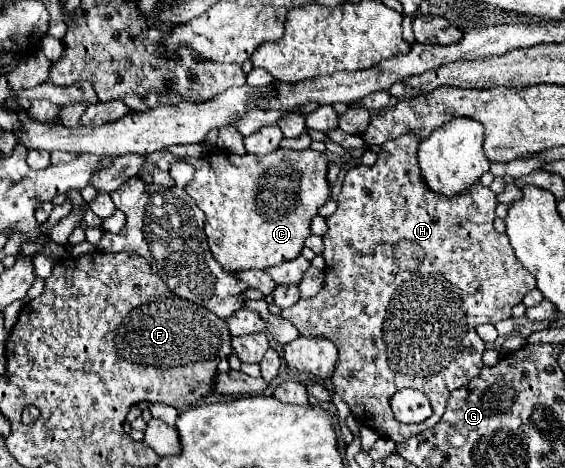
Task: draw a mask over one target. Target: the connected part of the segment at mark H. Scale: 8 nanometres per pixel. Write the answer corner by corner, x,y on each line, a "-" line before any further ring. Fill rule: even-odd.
401,136
397,140
389,140
389,144
381,146
381,154
379,154
375,166
369,168
369,166
357,164
345,174
343,188
341,188
339,198
337,198
337,210
331,216
325,218
329,230
323,236
325,250
321,254
323,260
325,260
323,290
317,296
313,296
313,298
299,300
291,308
281,310
281,316
285,320
293,322
303,336
325,338
325,340
331,340
337,346
339,360
337,360
337,368
335,368
335,374
333,374
333,388
335,388
335,392
349,404
351,414
359,422
363,422
363,426
373,428
377,434
381,434
383,438
393,440
395,444
401,444
401,440
407,440
409,436
415,436
421,430
433,428
441,420
441,416
445,412
445,404
447,404
449,392
453,392
455,388
465,386
469,380
473,380
481,372
481,368
483,368
483,358
481,356
485,352
485,342
477,336
475,326
485,324
485,322
495,324
499,320
511,318
513,316
511,308
515,304
519,304
529,290
535,288
533,274
529,274
527,268
517,264
517,258
513,256
511,244
507,240
507,234
497,234
495,228
493,228
495,208
497,208
497,194
489,186
477,184
477,188
473,188
473,192
469,192
469,196
461,196
461,200
445,200
443,196
433,196
429,192
429,188
425,188
425,184
421,184
421,170
417,168
417,146
419,146
419,142
421,140
413,140
413,136
-
401,388
413,388
413,390
425,392
427,398
431,400
431,406
433,406
431,418
427,418
421,424
401,424
401,422
397,422
393,418
393,412
391,412
391,406
389,406
389,398
395,392
399,392

